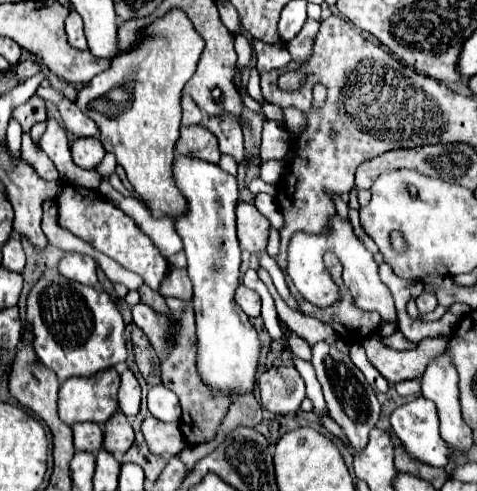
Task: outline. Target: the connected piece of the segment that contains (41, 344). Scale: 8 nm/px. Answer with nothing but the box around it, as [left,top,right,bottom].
[25,271,127,381]

